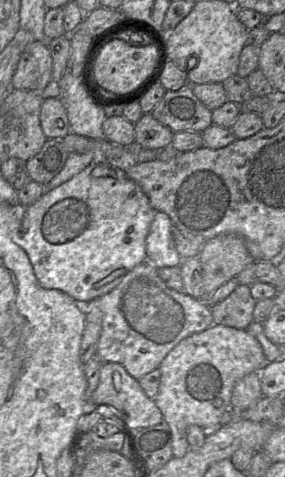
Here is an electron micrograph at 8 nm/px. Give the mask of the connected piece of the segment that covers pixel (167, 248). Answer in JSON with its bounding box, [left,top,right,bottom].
[146,212,182,268]

